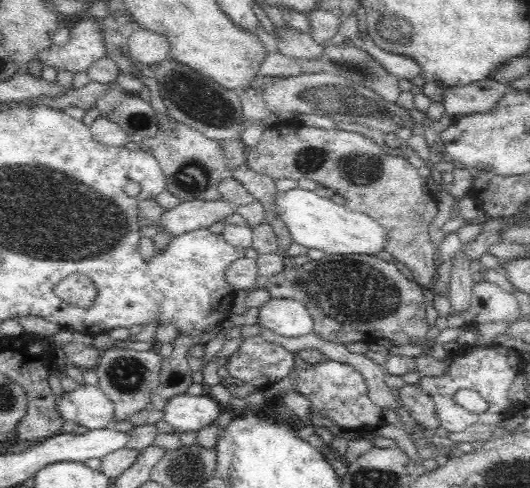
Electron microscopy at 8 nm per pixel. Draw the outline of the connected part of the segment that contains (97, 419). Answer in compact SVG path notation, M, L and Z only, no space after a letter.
M78 384L70 392L62 392L56 399L56 411L62 421L72 421L89 430L112 425L113 401L98 385Z

